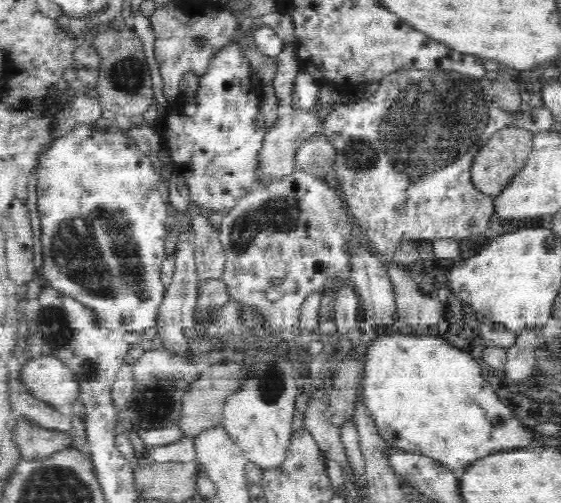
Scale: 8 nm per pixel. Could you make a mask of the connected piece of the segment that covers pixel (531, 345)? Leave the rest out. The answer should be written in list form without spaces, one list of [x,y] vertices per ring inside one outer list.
[[[542,326],[524,327],[517,333],[513,344],[505,348],[506,365],[500,372],[505,382],[513,383],[532,374],[536,364],[535,350],[540,348],[544,340],[541,331]]]

